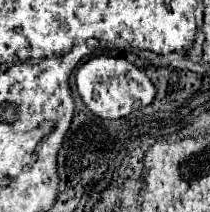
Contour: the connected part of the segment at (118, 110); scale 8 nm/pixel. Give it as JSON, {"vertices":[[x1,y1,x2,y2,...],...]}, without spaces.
{"vertices":[[94,56,84,62,76,72,76,90,86,108,106,120,118,120,122,116,128,116,134,106,148,106,156,94,154,84,142,70,138,70,126,58,112,56]]}

